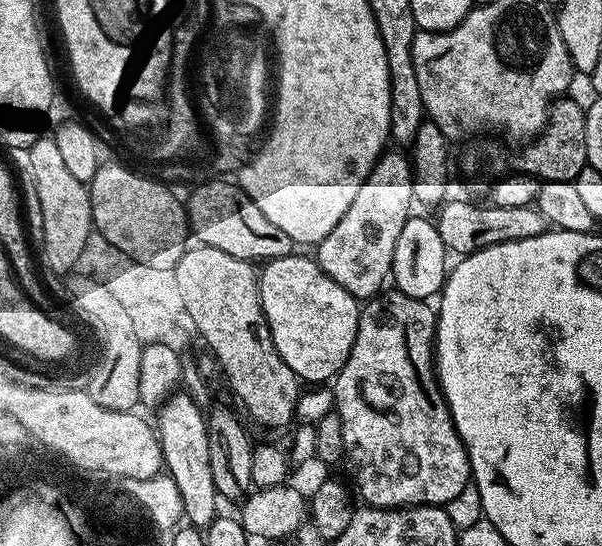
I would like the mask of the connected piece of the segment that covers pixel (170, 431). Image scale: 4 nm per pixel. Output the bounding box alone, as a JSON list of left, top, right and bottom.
[155,391,219,529]

